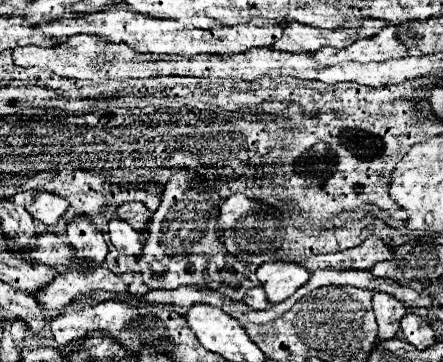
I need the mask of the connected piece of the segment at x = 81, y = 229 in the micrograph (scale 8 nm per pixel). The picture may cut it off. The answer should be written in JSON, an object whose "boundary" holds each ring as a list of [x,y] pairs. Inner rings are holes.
{"boundary":[[[78,215],[72,221],[68,221],[66,239],[72,247],[76,247],[76,255],[80,255],[82,259],[92,259],[92,267],[104,263],[108,245],[90,217]]]}

